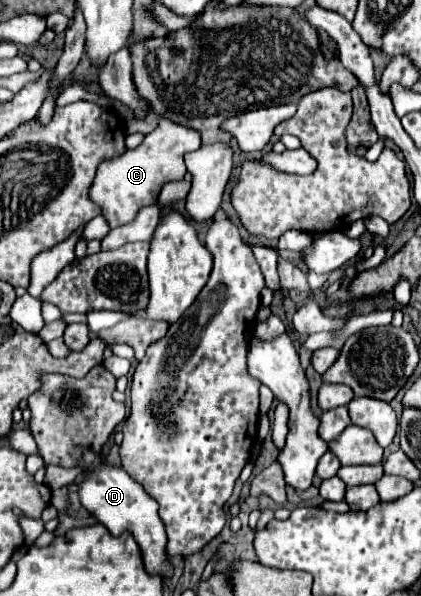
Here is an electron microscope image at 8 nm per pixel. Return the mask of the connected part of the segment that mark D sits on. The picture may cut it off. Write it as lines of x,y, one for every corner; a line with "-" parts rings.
91,450
83,452
83,458
79,462
81,466
93,466
93,472
83,480
81,488
79,488
79,498
81,504
97,516
97,520
109,528
111,534
119,536
123,532
131,532
141,548
143,554
143,562
145,562
145,570
151,576
159,576
163,580
173,576
173,564
169,562
169,554
167,554
167,534
163,528
163,522
157,514
157,502
145,494
145,490
141,488
141,484
137,484
135,480
129,478
129,474
123,468
111,468
105,466
101,462
101,458
97,454
91,454

